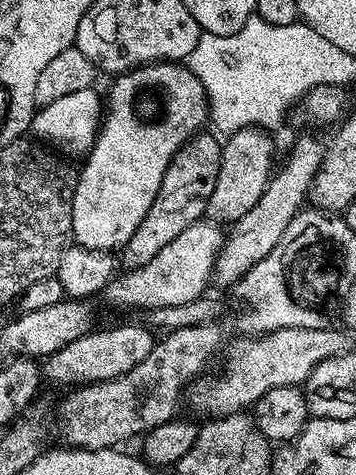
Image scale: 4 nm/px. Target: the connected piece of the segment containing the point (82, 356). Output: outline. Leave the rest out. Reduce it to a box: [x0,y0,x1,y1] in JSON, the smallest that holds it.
[40,323,155,385]

